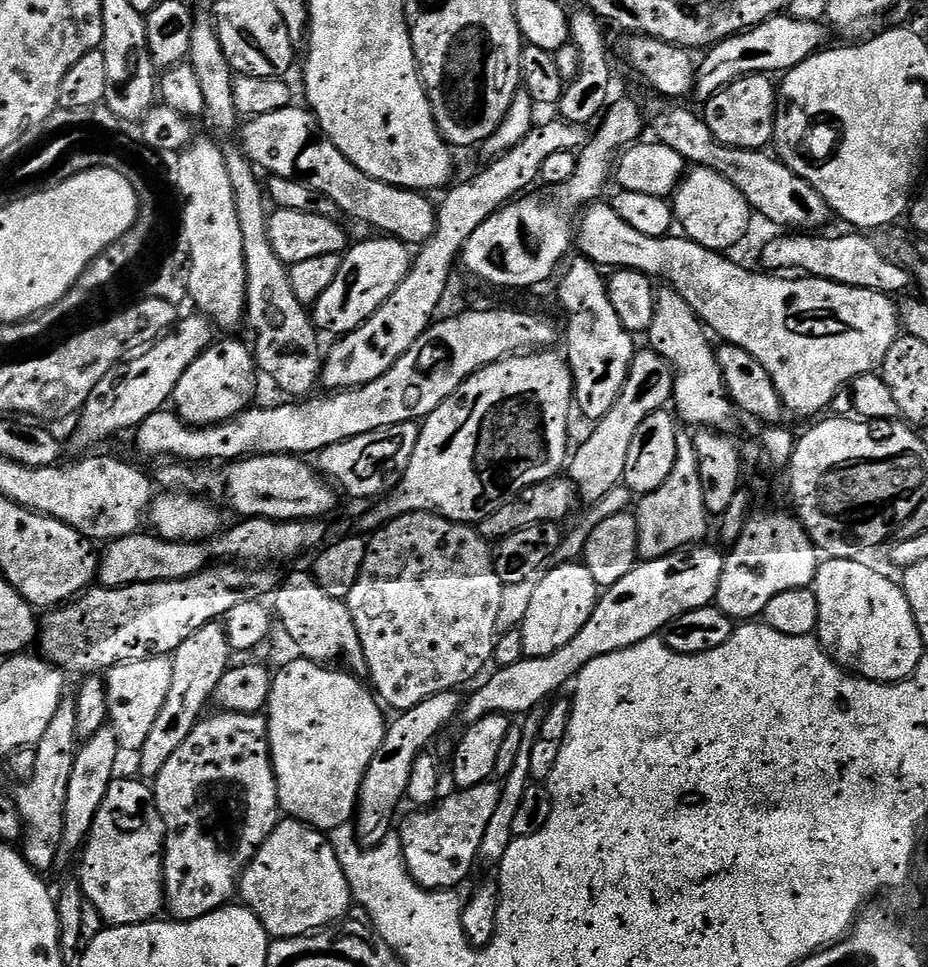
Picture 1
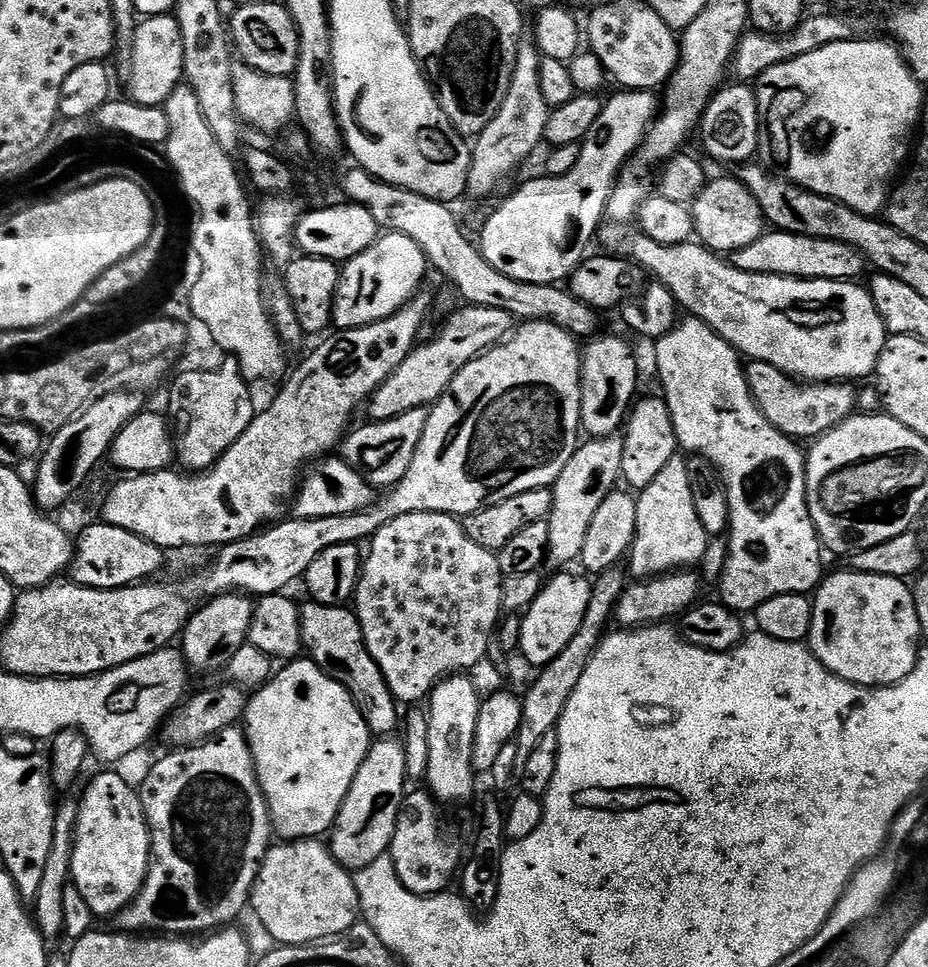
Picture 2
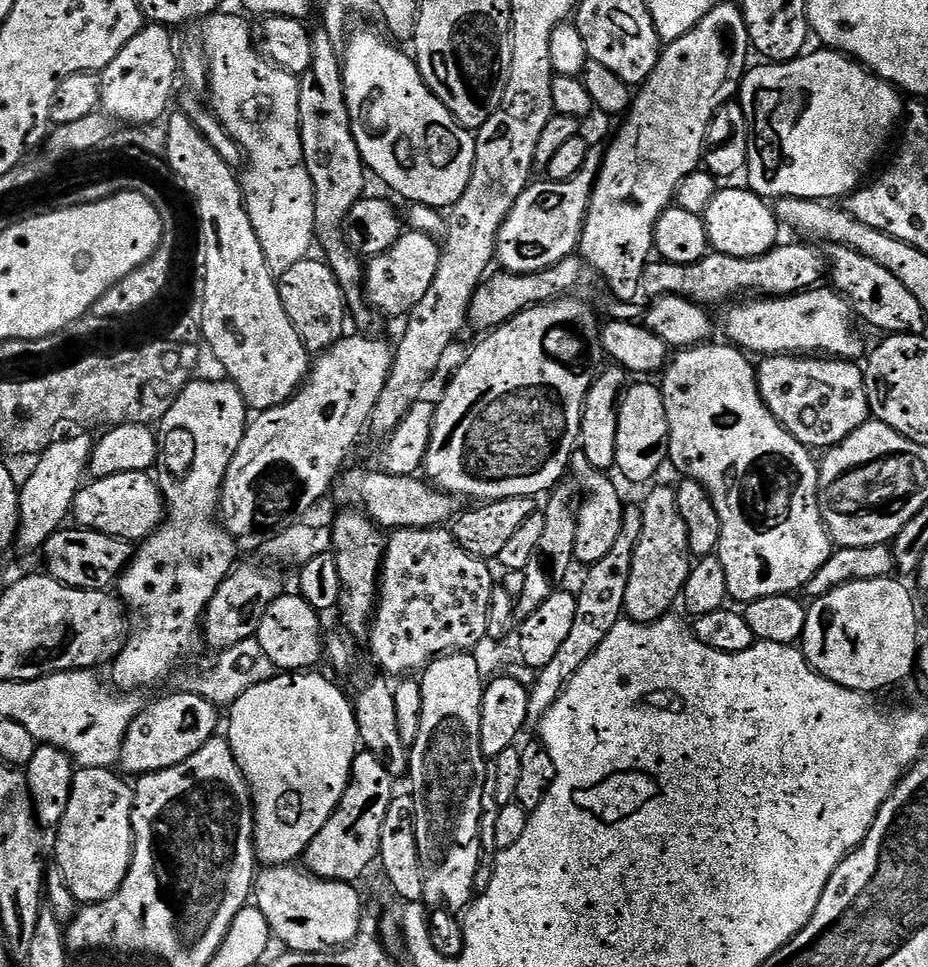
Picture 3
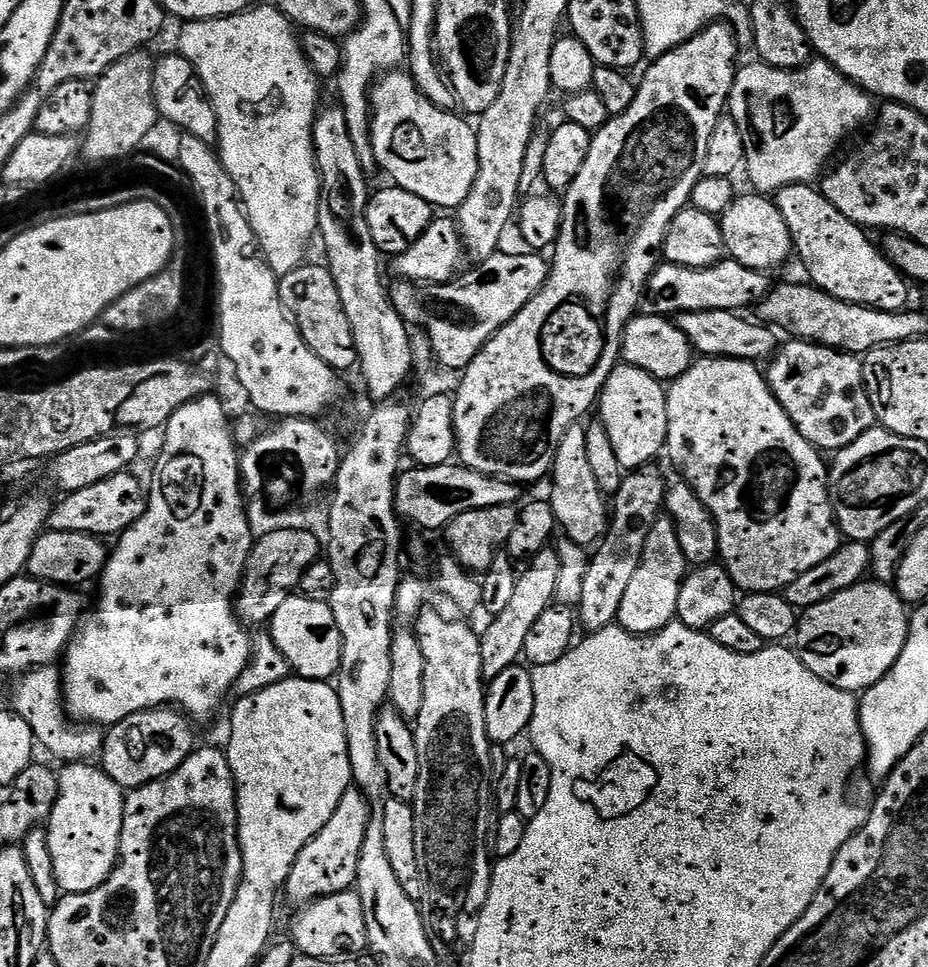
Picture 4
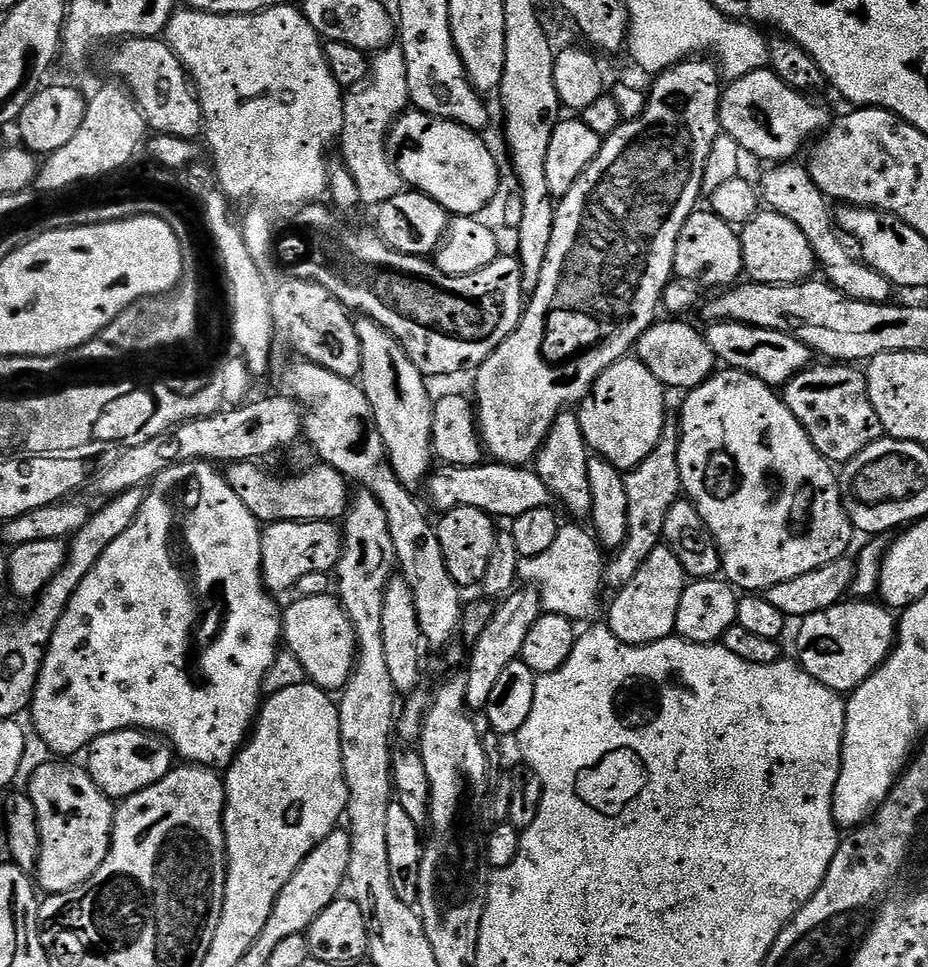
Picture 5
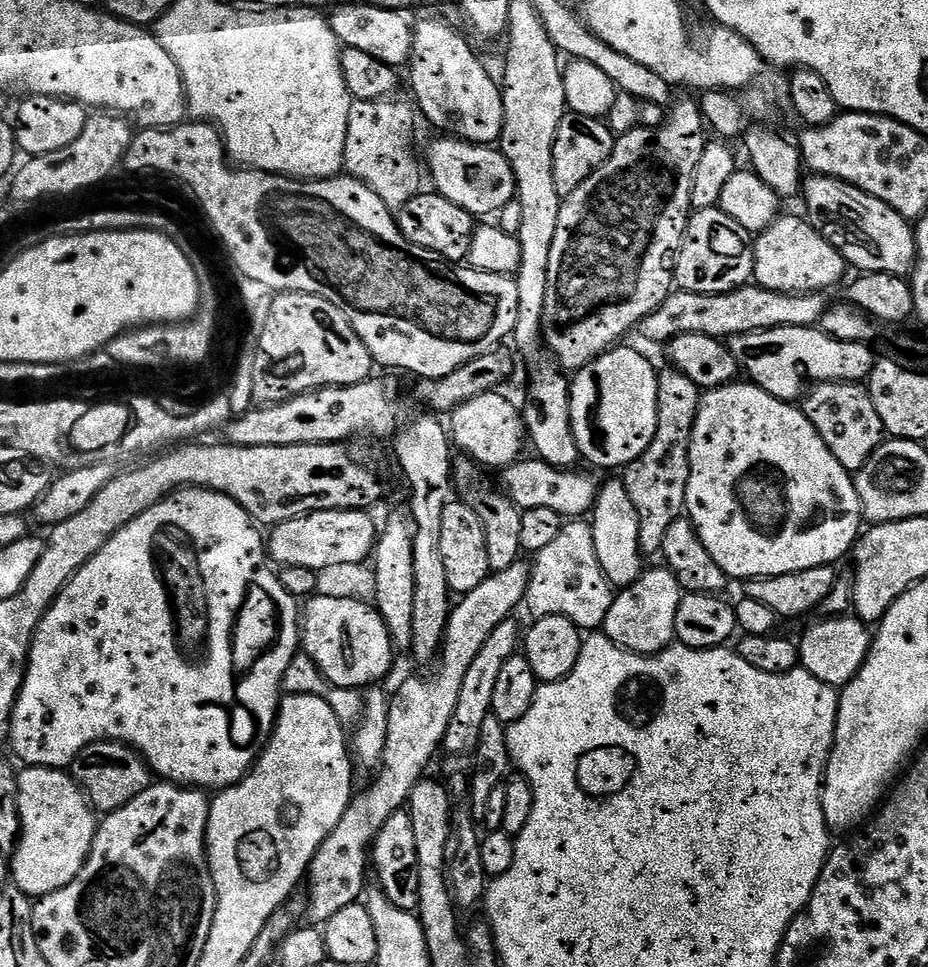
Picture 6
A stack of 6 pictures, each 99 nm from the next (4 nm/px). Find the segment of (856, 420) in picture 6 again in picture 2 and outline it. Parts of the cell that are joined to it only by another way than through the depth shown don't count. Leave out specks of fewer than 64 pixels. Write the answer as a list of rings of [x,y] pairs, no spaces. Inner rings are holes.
[[[761,360],[751,361],[745,367],[744,378],[766,419],[785,436],[800,442],[826,435],[831,428],[849,420],[858,408],[857,389],[848,382],[801,382]]]

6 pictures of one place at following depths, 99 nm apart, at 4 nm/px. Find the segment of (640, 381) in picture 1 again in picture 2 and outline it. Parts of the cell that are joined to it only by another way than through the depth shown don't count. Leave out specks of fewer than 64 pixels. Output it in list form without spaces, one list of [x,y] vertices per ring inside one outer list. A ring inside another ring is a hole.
[[[601,436],[581,443],[576,453],[566,462],[566,470],[558,474],[556,483],[552,485],[552,509],[548,515],[550,542],[548,543],[547,567],[564,570],[568,564],[576,564],[582,554],[582,546],[586,543],[586,534],[590,530],[590,522],[594,522],[594,513],[598,506],[606,502],[612,492],[617,491],[622,477],[622,450],[624,437]],[[587,442],[589,444],[587,444]],[[617,483],[617,484],[616,484]]]

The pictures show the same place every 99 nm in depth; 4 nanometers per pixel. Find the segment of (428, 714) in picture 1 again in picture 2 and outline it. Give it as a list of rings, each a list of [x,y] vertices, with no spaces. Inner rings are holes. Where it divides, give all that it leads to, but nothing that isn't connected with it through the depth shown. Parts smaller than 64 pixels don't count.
[[[380,738],[369,748],[350,790],[336,815],[336,823],[330,829],[332,857],[349,870],[359,870],[370,866],[382,858],[392,847],[394,826],[398,822],[400,807],[404,805],[406,787],[406,750],[403,739]]]

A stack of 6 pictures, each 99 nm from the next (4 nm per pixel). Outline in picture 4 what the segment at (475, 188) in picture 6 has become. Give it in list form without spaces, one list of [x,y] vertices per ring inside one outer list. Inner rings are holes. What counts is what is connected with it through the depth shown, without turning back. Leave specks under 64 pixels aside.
[[[393,70],[381,75],[372,85],[370,97],[372,106],[372,145],[377,165],[389,176],[391,183],[398,188],[418,194],[433,209],[449,208],[455,210],[470,194],[478,178],[478,142],[476,128],[468,125],[467,119],[459,120],[452,110],[436,108],[416,88],[411,75],[404,70]]]

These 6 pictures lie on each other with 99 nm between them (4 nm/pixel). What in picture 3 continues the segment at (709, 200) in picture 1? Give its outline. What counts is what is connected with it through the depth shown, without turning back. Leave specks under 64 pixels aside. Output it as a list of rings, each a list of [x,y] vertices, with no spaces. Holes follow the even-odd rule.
[[[744,186],[721,187],[702,215],[708,231],[708,243],[714,252],[730,254],[734,258],[758,258],[776,247],[781,239],[782,225],[776,219],[773,205],[765,197]]]

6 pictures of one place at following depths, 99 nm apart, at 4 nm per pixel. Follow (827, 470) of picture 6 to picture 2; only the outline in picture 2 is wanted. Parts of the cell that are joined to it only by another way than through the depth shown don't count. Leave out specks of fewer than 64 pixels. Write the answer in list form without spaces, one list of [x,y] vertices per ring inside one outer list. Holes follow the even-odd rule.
[[[691,314],[685,315],[671,332],[667,332],[663,338],[655,341],[654,348],[656,348],[656,372],[660,375],[661,386],[664,387],[662,398],[668,403],[670,418],[674,422],[674,434],[676,435],[677,445],[679,445],[685,453],[691,454],[692,456],[700,456],[704,460],[709,460],[720,472],[722,482],[728,491],[730,535],[727,537],[728,557],[726,558],[726,566],[724,567],[724,574],[720,577],[720,583],[718,585],[718,591],[720,591],[719,599],[728,608],[732,609],[733,612],[745,614],[744,612],[748,611],[748,613],[751,613],[753,610],[759,608],[762,602],[766,602],[778,594],[790,594],[791,592],[811,593],[813,589],[821,583],[826,569],[824,569],[823,562],[820,561],[820,552],[822,553],[820,535],[816,532],[816,527],[810,518],[810,510],[808,509],[806,456],[802,451],[801,445],[797,443],[793,437],[785,436],[784,433],[778,431],[778,429],[766,419],[760,407],[754,402],[748,390],[748,384],[745,382],[744,378],[745,365],[743,363],[740,364],[740,360],[742,361],[741,353],[737,352],[732,345],[723,340],[713,328],[706,326],[706,322],[702,322],[697,316]]]

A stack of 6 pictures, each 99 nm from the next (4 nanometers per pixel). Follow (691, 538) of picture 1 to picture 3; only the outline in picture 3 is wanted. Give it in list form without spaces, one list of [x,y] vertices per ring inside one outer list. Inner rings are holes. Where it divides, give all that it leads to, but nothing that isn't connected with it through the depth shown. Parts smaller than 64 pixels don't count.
[[[675,487],[656,488],[642,503],[642,538],[634,552],[634,566],[630,582],[626,585],[624,611],[627,619],[639,624],[653,624],[673,611],[672,603],[681,599],[686,578],[690,574],[694,557],[686,522],[678,508]]]

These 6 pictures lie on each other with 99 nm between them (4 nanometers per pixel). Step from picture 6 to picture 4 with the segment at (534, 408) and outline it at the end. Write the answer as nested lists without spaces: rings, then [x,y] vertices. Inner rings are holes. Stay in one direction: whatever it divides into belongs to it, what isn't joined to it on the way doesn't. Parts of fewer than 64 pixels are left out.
[[[583,423],[575,424],[566,430],[566,438],[562,438],[562,446],[554,460],[550,473],[552,480],[552,496],[550,503],[559,531],[567,539],[581,546],[595,546],[604,538],[610,523],[610,504],[606,501],[606,493],[598,486],[594,479],[594,470],[590,466],[586,455],[586,428]]]

